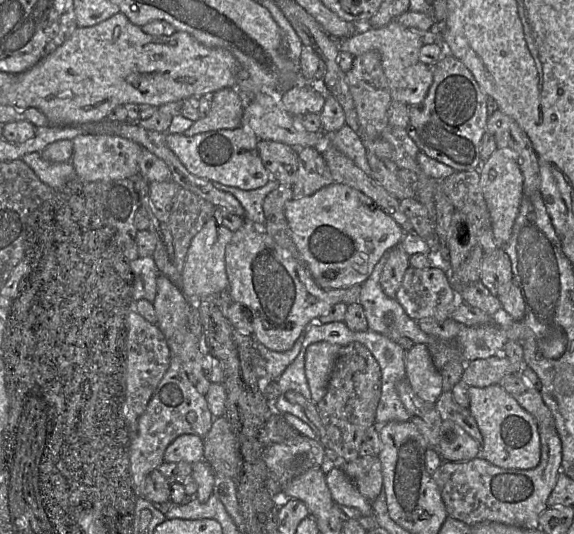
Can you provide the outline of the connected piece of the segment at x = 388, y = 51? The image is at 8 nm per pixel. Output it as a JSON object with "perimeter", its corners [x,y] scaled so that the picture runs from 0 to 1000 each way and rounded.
{"perimeter":[[[685,36],[676,47],[659,54],[634,49],[615,67],[591,75],[591,92],[608,97],[617,107],[641,96],[657,96],[664,105],[683,187],[721,199],[737,191],[754,155],[749,125],[730,114],[732,92],[747,71],[749,64],[746,67],[726,64]]]}

